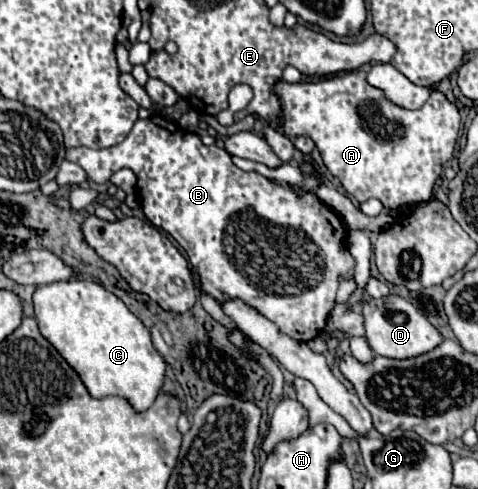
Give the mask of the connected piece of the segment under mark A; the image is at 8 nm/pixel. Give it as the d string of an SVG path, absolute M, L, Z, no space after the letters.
M352 70L342 76L322 78L316 82L278 82L274 92L282 98L284 106L284 134L288 138L308 136L314 140L324 166L330 170L334 178L340 180L344 190L354 196L360 204L368 198L378 198L384 208L394 210L404 204L422 204L432 198L432 190L436 180L442 174L442 166L452 158L456 148L456 138L460 130L460 112L454 102L446 98L444 92L432 90L426 104L418 110L402 110L394 106L382 94L382 90L370 86L366 82L364 70Z

